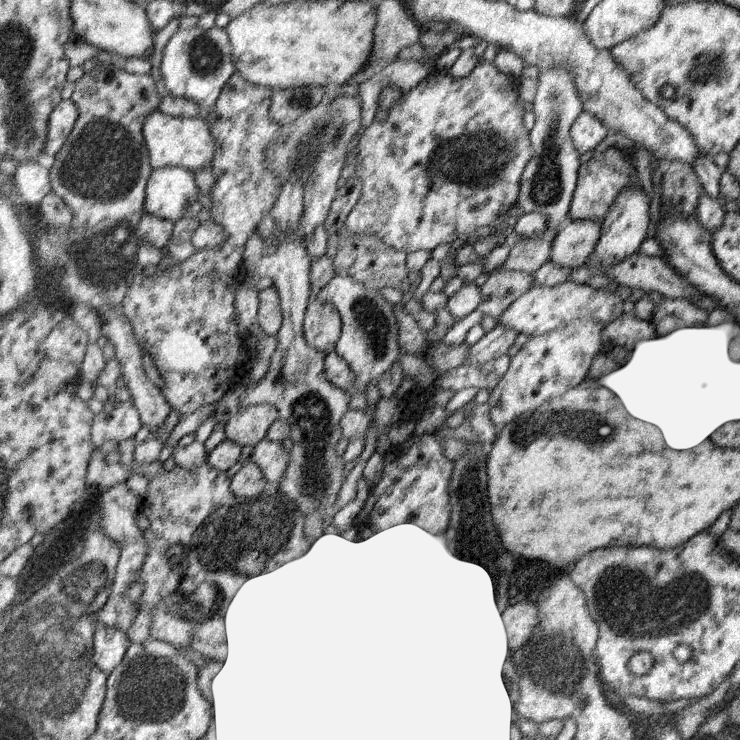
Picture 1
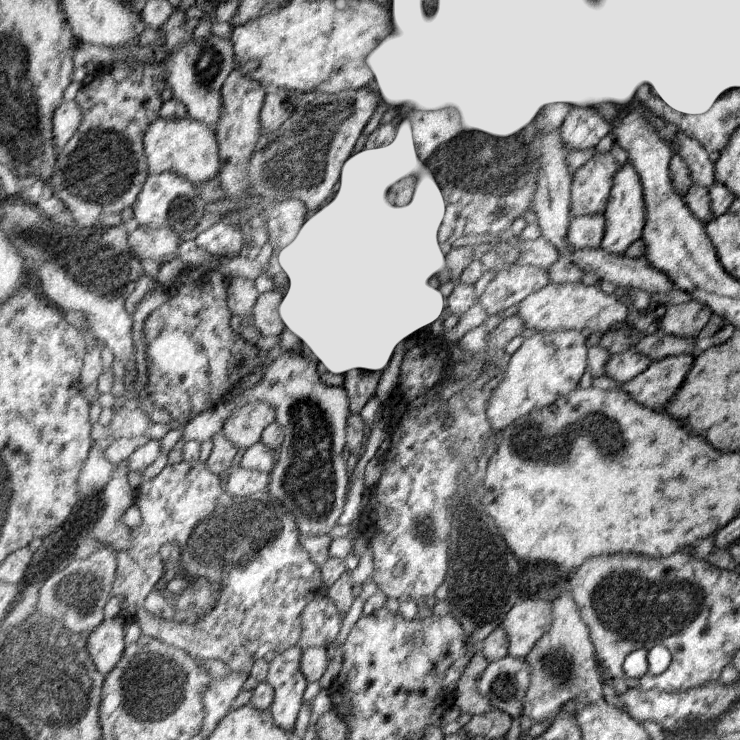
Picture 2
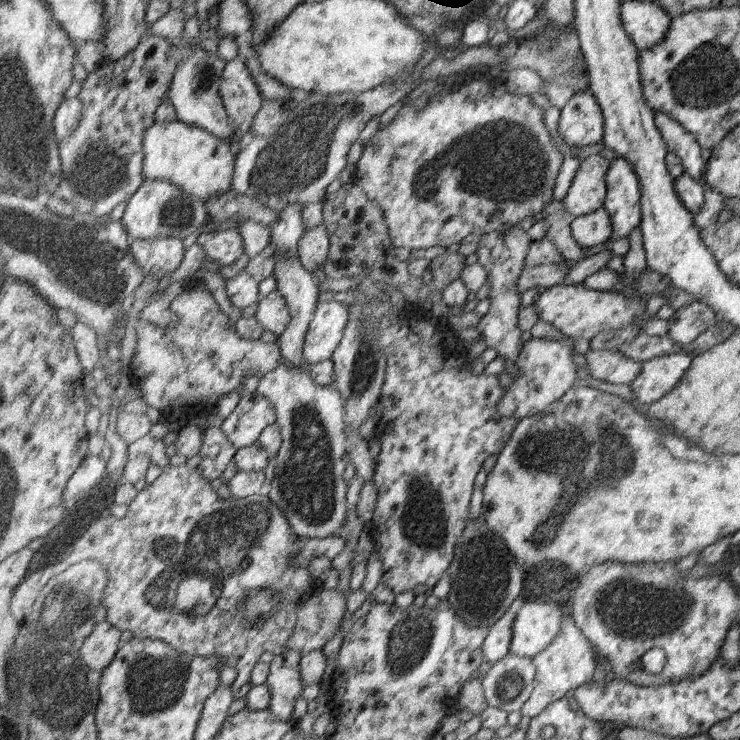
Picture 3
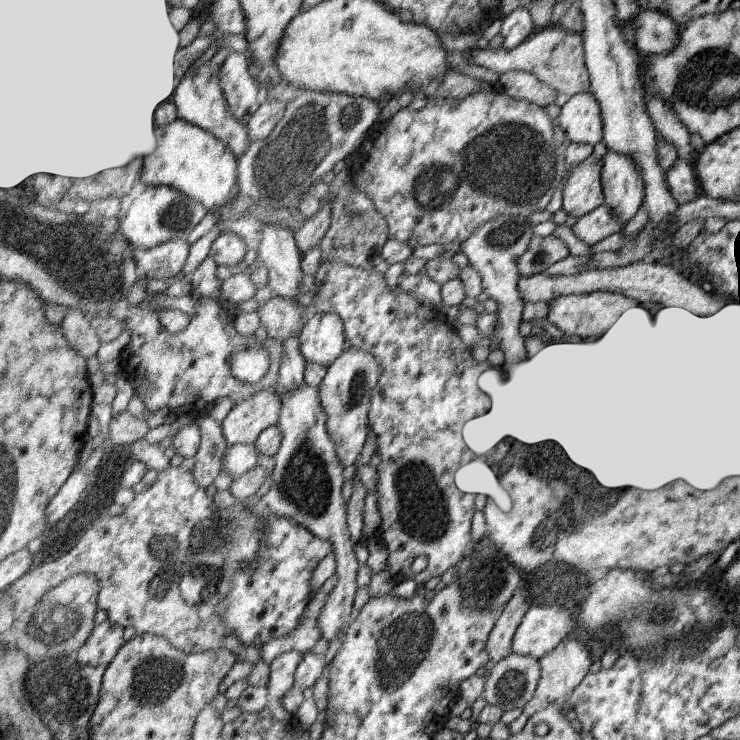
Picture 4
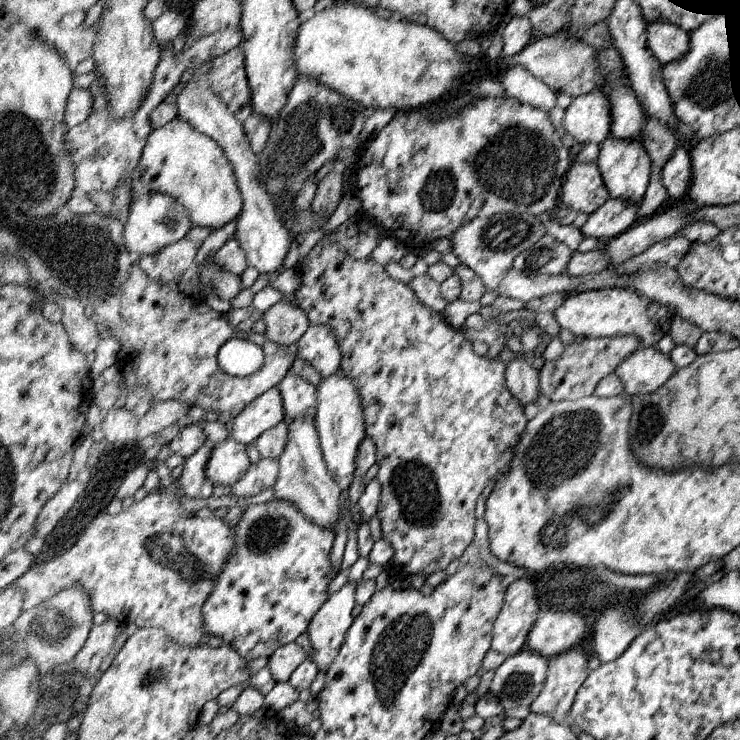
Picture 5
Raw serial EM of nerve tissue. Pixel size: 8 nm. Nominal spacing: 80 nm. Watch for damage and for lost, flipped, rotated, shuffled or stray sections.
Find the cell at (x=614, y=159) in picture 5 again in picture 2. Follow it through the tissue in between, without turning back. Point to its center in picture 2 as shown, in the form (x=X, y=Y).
(x=626, y=217)

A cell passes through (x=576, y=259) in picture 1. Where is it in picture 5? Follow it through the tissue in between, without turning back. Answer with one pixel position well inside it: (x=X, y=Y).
(x=617, y=216)

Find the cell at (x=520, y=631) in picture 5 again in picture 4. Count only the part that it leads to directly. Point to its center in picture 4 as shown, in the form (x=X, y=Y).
(x=500, y=646)

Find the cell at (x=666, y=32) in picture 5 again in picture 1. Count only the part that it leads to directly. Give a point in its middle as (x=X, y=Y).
(x=620, y=17)

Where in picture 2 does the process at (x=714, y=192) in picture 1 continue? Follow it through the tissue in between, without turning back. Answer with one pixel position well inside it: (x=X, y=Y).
(x=697, y=159)

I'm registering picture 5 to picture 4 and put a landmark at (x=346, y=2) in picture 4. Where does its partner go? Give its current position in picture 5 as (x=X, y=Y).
(x=346, y=2)

